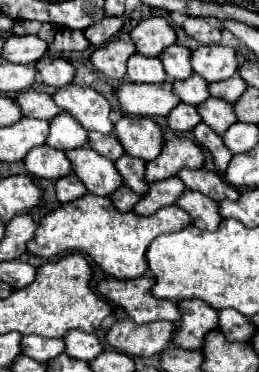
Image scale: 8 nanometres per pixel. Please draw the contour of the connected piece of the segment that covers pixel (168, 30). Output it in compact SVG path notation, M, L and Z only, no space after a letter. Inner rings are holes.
M148 18L130 30L130 40L142 56L158 56L162 48L176 42L176 34L166 18Z

